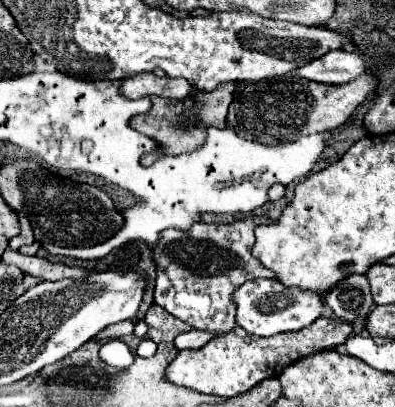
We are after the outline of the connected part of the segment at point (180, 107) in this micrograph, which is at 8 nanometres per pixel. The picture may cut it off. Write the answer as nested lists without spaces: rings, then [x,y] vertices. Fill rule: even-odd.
[[[221,83],[215,91],[211,93],[203,93],[203,91],[193,91],[189,97],[181,99],[181,101],[171,101],[171,99],[161,99],[161,97],[149,97],[153,107],[143,113],[143,115],[135,115],[129,125],[151,137],[153,141],[157,141],[159,151],[155,153],[147,153],[141,157],[141,165],[149,167],[153,165],[161,155],[181,155],[181,153],[189,153],[199,149],[205,139],[207,139],[207,131],[199,131],[207,129],[207,127],[217,127],[217,129],[225,129],[225,117],[227,117],[227,107],[233,101],[233,91],[235,91],[237,83]]]

